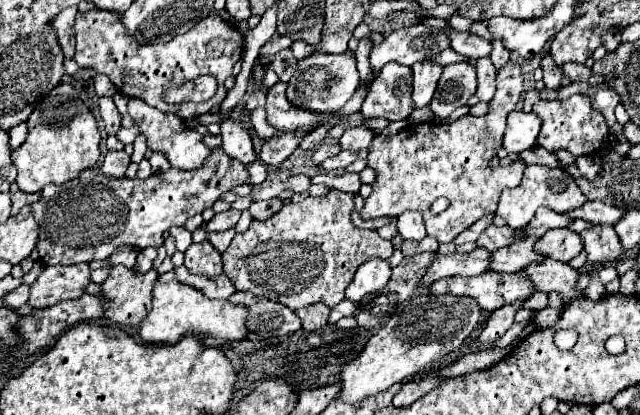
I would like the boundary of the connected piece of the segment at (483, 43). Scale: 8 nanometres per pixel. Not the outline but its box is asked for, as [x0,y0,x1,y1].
[450,32,492,60]

